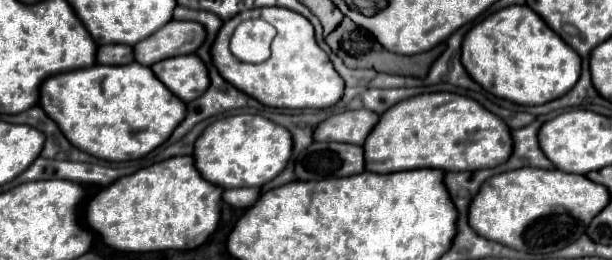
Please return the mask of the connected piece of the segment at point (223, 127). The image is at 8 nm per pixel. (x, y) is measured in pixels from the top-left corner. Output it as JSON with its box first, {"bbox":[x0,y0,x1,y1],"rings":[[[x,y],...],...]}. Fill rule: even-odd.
{"bbox":[195,114,293,188],"rings":[[[237,114],[215,120],[195,142],[195,166],[205,180],[221,188],[263,186],[277,178],[293,154],[293,136],[287,128],[259,116]]]}

